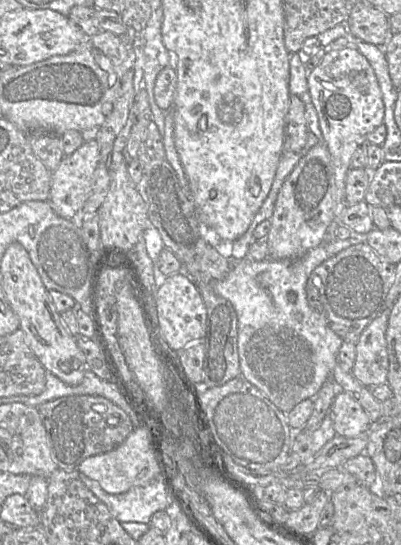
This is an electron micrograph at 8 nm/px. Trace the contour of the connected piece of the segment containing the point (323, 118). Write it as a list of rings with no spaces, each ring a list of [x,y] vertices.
[[[344,48],[325,54],[322,62],[307,76],[308,90],[318,115],[322,141],[327,145],[337,165],[350,168],[350,161],[357,150],[377,127],[384,125],[385,106],[375,72],[369,61],[356,49]]]

